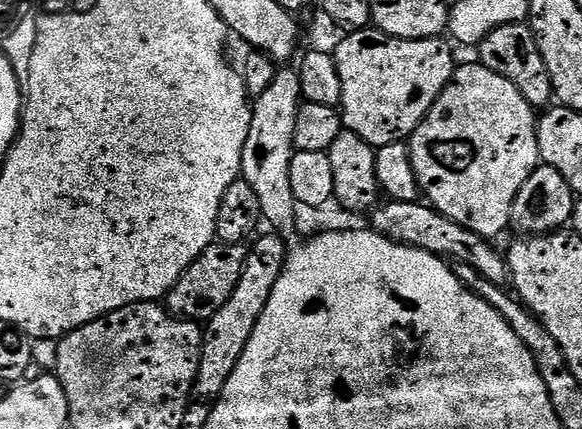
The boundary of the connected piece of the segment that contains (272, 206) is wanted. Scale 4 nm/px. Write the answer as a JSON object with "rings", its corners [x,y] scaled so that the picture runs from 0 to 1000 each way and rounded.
{"rings":[[[481,159],[474,182],[457,214],[436,228],[430,308],[423,317],[423,336],[416,345],[416,382],[412,403],[418,422],[443,448],[443,466],[450,476],[452,515],[464,522],[469,538],[485,541],[485,522],[491,522],[491,541],[510,524],[509,499],[502,492],[505,464],[498,438],[498,373],[507,359],[505,298],[512,289],[512,261],[519,245],[515,177],[507,161]]]}

